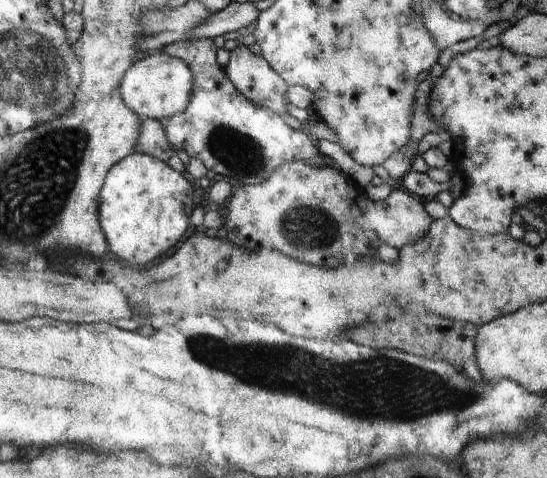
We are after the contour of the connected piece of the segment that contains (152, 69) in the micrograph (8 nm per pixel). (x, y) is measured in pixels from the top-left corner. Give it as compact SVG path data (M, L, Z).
M162 52L160 54L150 54L142 60L135 60L132 69L128 69L127 76L120 83L120 93L134 113L140 118L152 118L158 121L165 121L182 113L188 109L188 103L192 99L192 85L195 78L192 77L192 69L178 57Z

